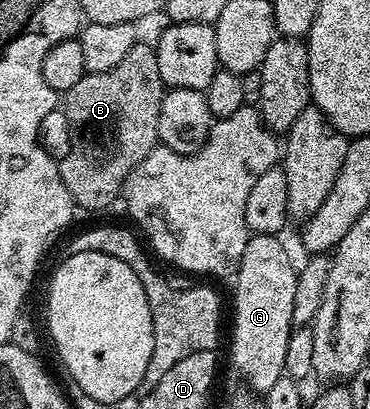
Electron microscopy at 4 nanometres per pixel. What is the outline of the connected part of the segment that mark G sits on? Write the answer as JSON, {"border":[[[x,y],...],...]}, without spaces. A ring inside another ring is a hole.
{"border":[[[251,234],[233,278],[235,331],[231,334],[231,362],[255,392],[266,392],[285,374],[285,352],[293,329],[297,266],[291,263],[291,254],[283,247],[283,240],[274,234]]]}

